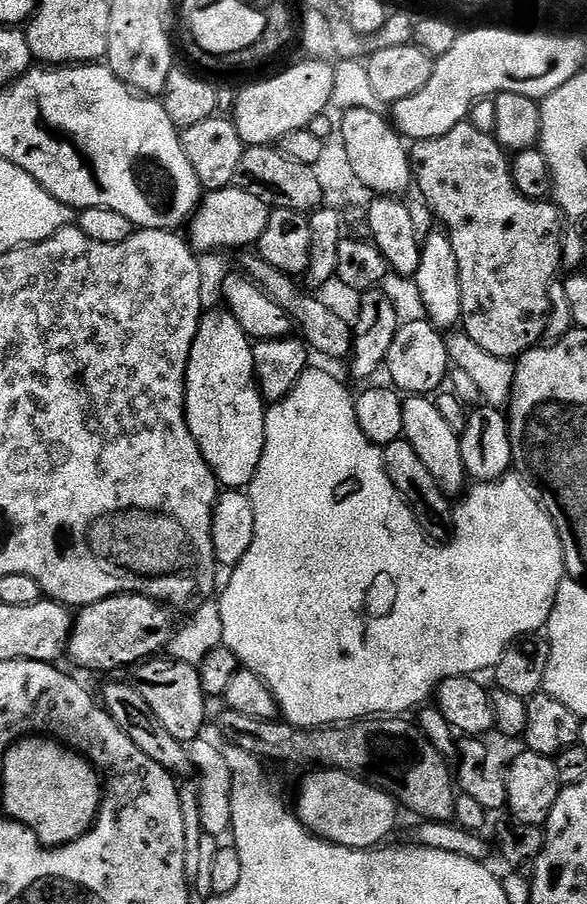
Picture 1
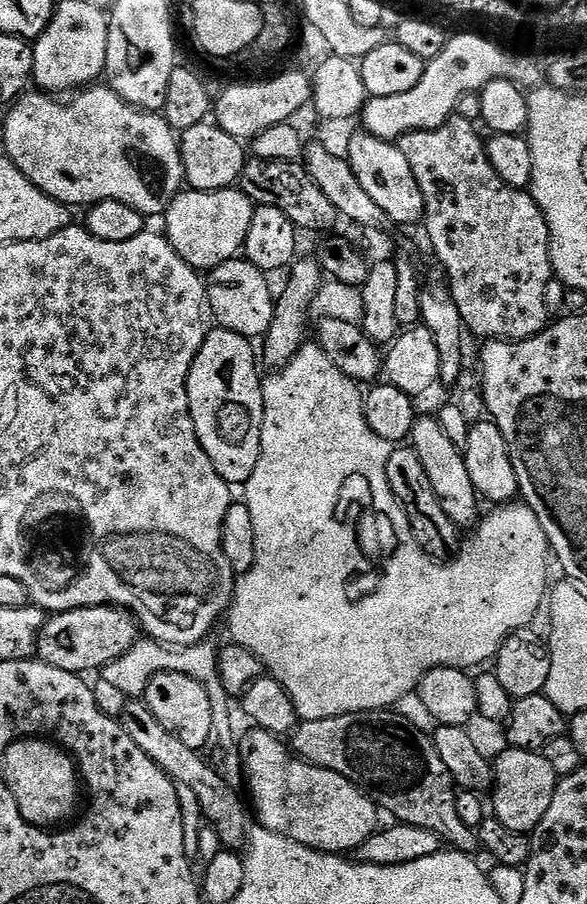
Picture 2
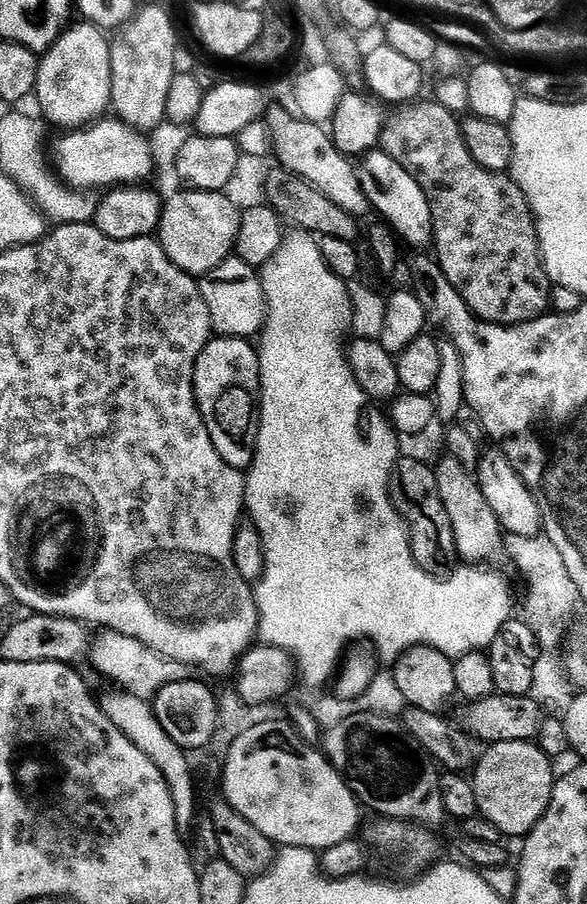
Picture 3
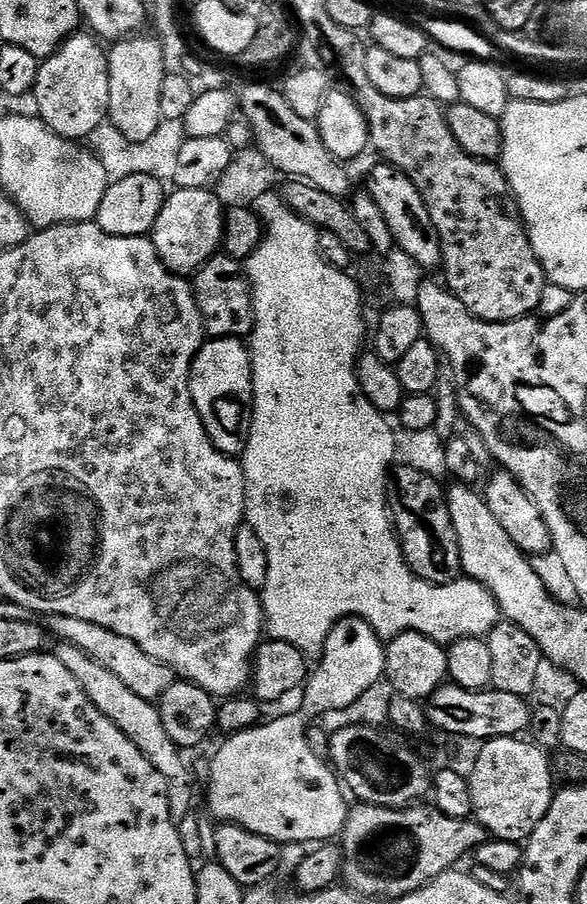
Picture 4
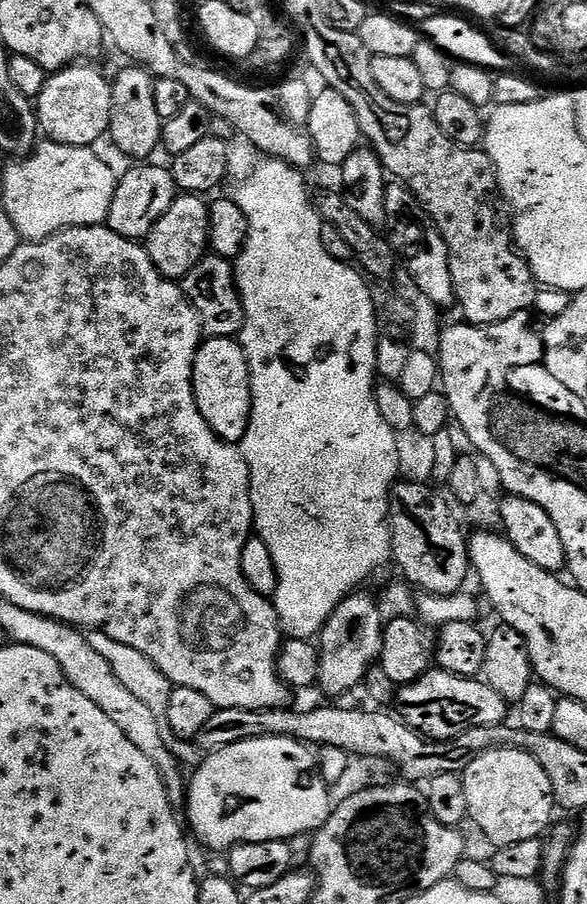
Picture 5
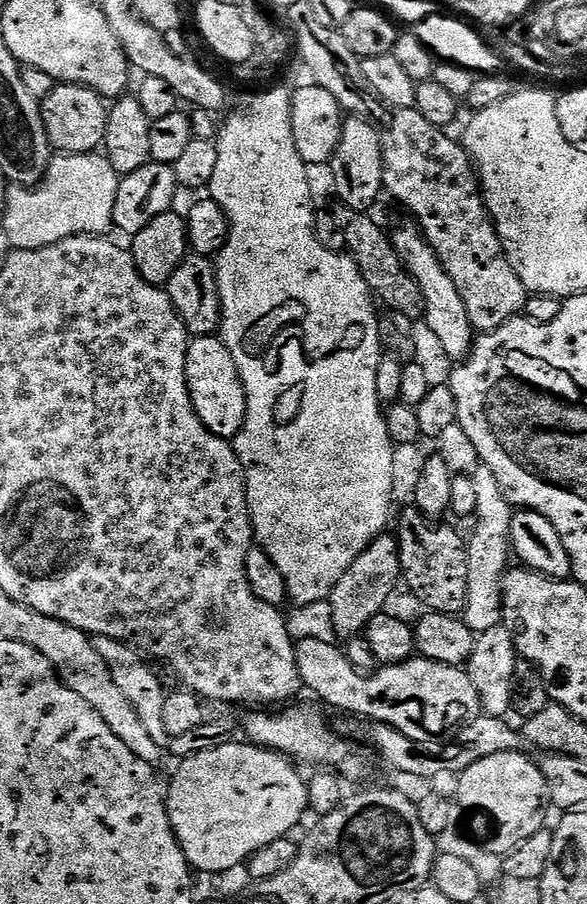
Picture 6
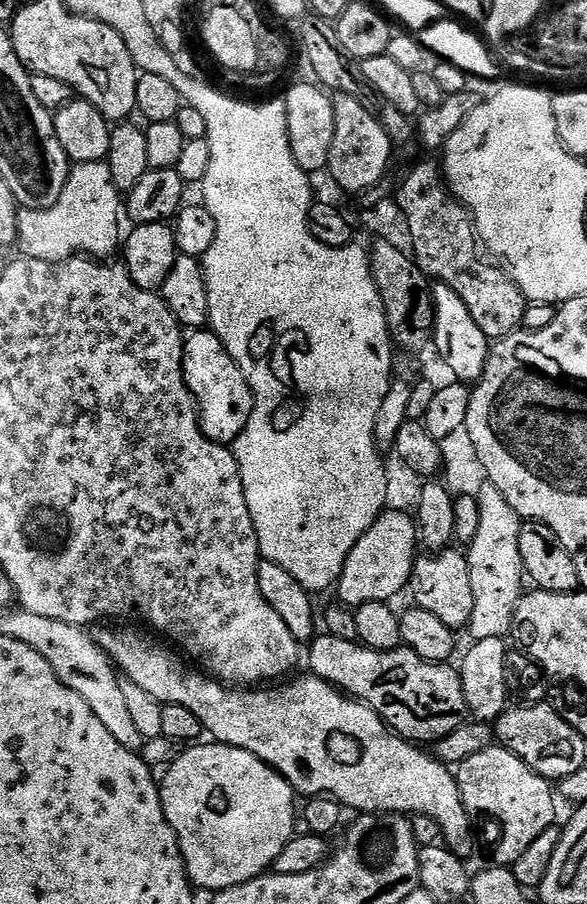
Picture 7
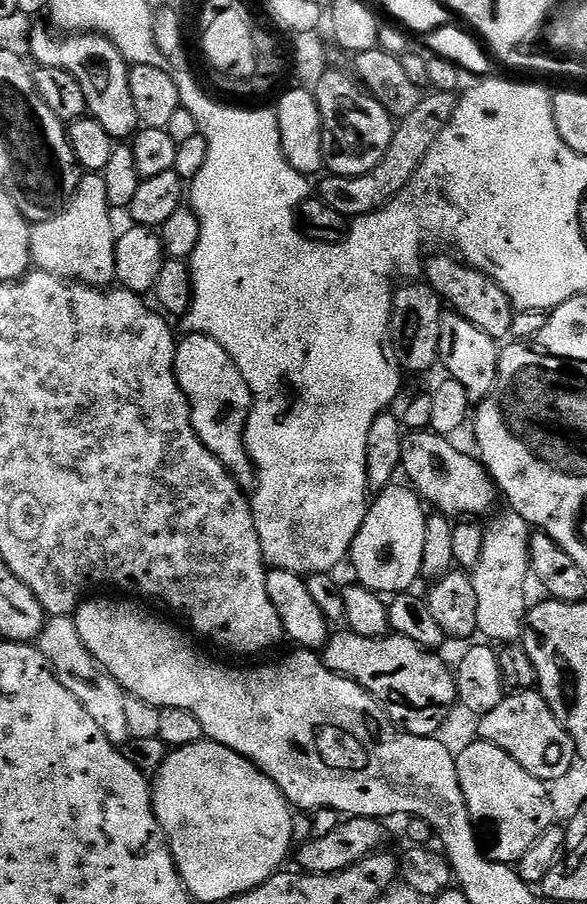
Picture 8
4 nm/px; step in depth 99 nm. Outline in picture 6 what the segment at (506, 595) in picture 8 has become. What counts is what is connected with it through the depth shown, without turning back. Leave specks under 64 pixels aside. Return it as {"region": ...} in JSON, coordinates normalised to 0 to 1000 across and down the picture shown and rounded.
{"region":[[[818,515],[813,517],[807,522],[802,523],[804,532],[811,540],[814,550],[814,560],[811,561],[811,569],[807,572],[807,579],[811,579],[811,585],[804,588],[804,594],[799,592],[794,597],[794,605],[797,608],[797,616],[794,617],[794,670],[787,678],[787,685],[794,688],[794,692],[801,692],[801,697],[813,701],[826,699],[828,697],[842,697],[853,694],[859,684],[859,638],[865,636],[869,632],[869,623],[865,624],[865,615],[869,619],[869,612],[872,611],[872,596],[869,595],[869,582],[872,581],[872,573],[876,570],[876,560],[859,549],[855,538],[848,533],[848,529],[842,529],[842,524],[833,518]]]}

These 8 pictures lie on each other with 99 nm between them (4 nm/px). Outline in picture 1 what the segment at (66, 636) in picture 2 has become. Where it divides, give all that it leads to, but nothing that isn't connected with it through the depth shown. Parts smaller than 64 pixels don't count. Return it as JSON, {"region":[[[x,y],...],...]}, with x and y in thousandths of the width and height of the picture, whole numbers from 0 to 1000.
{"region":[[[213,657],[210,659],[189,659],[179,664],[169,664],[158,668],[135,674],[128,685],[123,704],[116,707],[112,718],[114,729],[123,729],[136,739],[150,743],[198,743],[203,739],[218,739],[237,736],[284,718],[286,711],[295,706],[293,695],[295,674],[288,669],[261,664],[257,659],[237,657]]]}

